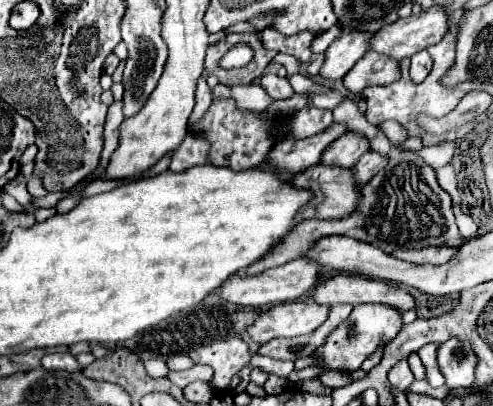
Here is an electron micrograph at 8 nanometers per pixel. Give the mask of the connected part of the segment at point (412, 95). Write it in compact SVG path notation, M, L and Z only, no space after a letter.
M451 24L449 28L451 28L451 34L447 34L439 44L427 48L433 59L433 66L423 84L417 86L409 78L409 58L403 58L403 62L401 62L401 80L391 82L391 84L385 84L385 86L369 86L369 88L363 90L363 98L367 102L365 116L367 116L367 120L371 124L381 124L381 122L393 118L393 120L401 122L407 128L409 136L419 136L425 146L429 146L429 144L441 144L445 140L457 140L459 138L459 136L455 136L455 132L447 132L443 136L431 136L431 134L423 132L423 128L419 128L419 124L417 124L417 116L419 114L427 114L431 118L443 118L445 114L449 114L459 104L459 100L469 90L475 88L475 82L461 82L461 84L451 86L451 88L441 82L443 76L447 74L447 70L451 70L451 66L455 64L455 36L459 32L459 26L453 26Z

